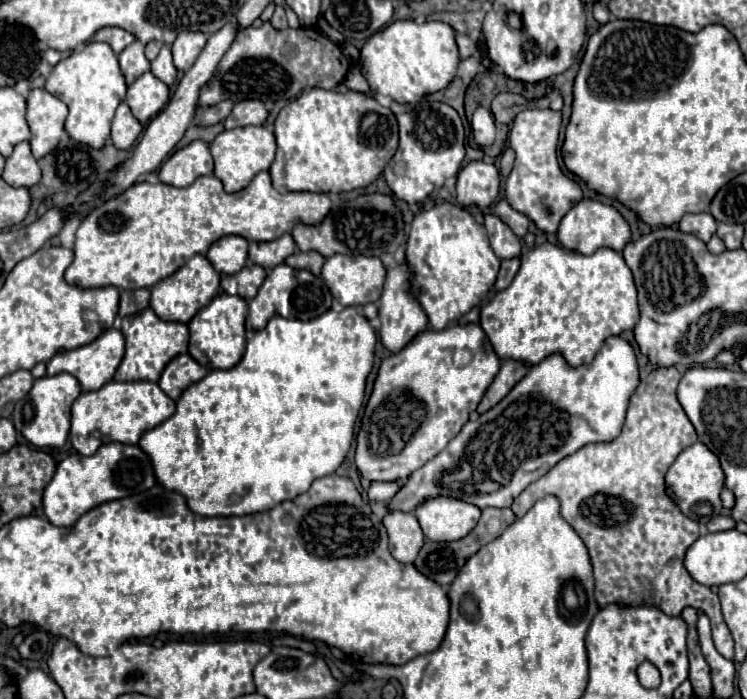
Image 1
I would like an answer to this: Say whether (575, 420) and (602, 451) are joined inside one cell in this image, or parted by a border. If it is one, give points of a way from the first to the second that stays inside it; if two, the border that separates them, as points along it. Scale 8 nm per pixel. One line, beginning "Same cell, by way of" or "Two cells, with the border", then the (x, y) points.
Two cells, with the border (527, 486), (547, 474), (557, 462), (574, 454), (579, 448), (583, 448), (587, 444), (615, 440), (622, 432), (631, 396), (635, 393), (642, 378)

